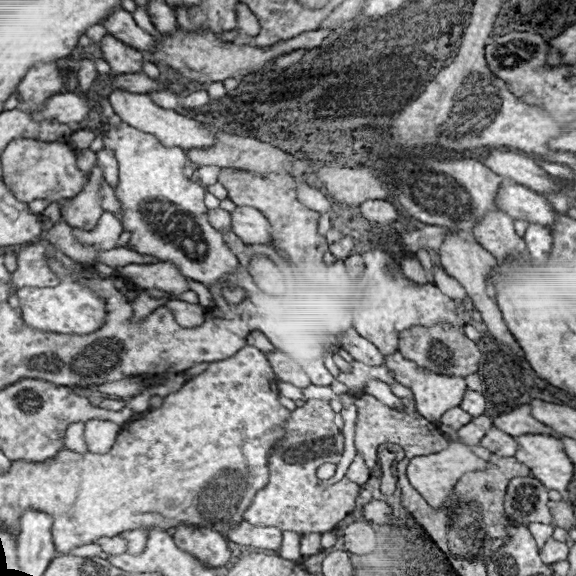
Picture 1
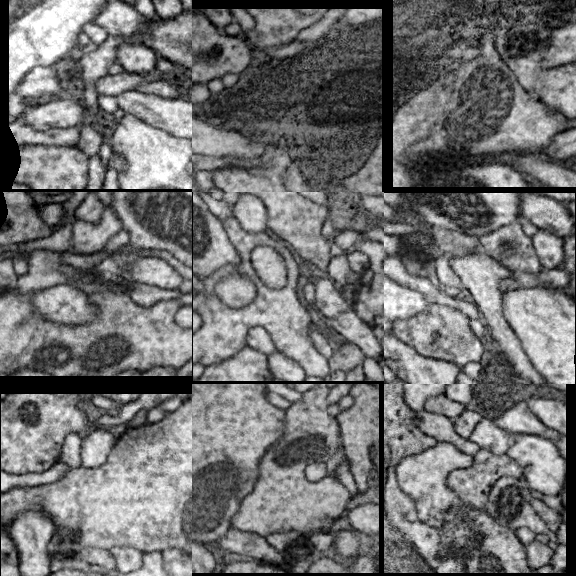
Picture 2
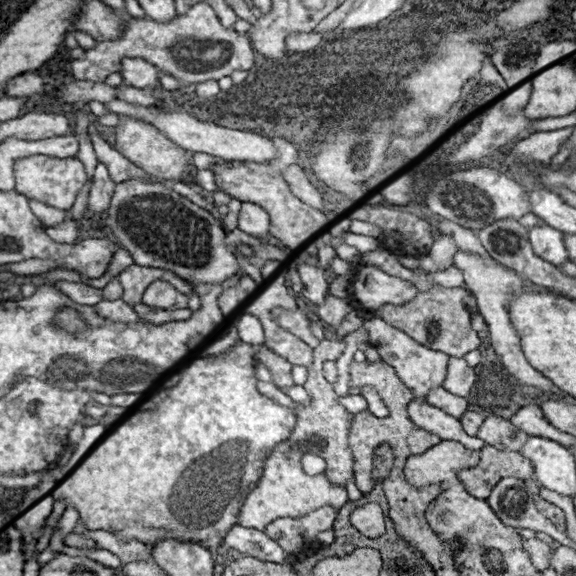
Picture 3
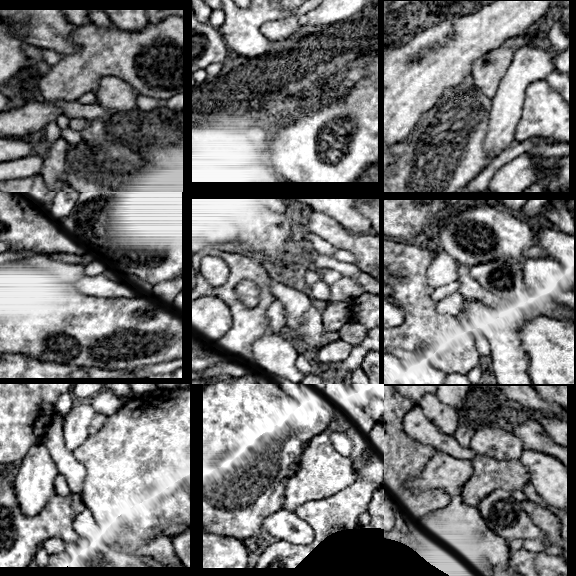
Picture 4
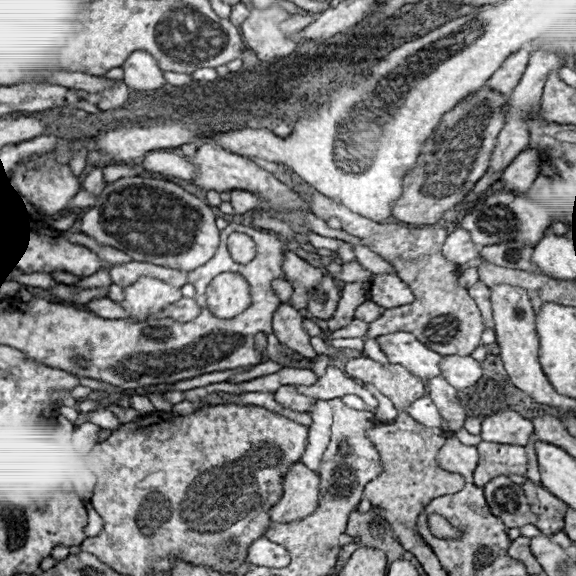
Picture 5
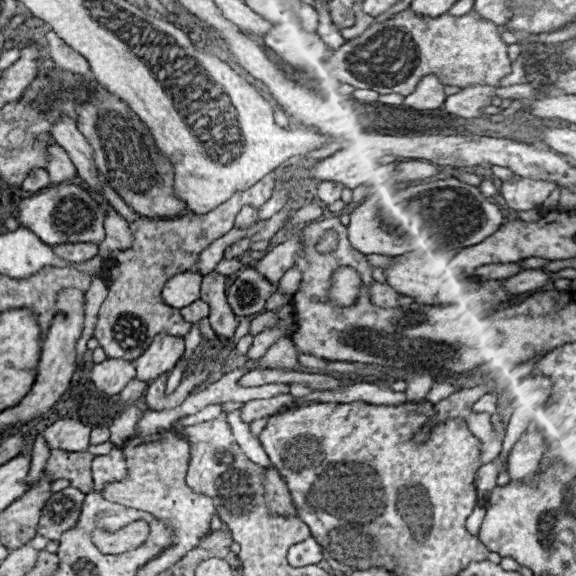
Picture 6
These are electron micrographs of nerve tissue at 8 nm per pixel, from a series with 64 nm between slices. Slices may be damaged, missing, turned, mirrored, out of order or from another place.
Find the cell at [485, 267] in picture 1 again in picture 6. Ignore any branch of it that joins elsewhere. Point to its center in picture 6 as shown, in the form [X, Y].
[58, 363]

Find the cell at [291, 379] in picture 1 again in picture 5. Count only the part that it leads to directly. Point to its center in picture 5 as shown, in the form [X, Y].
[286, 395]

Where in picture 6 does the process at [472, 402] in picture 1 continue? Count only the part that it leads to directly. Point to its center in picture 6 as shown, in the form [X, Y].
[112, 377]

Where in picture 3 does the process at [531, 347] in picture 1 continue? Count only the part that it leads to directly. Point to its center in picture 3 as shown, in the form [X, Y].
[572, 346]

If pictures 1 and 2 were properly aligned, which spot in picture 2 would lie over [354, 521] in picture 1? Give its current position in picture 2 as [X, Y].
[340, 525]

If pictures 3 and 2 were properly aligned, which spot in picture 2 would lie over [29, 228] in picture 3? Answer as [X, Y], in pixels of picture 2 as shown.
[23, 211]

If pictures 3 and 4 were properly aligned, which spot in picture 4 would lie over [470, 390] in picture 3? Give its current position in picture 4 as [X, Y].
[463, 402]

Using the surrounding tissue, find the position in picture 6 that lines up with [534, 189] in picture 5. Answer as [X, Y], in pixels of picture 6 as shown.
[39, 176]

